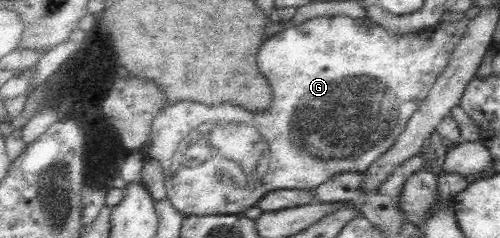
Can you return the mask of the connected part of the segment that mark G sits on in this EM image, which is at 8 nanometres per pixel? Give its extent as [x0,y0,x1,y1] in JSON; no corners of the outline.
[147,16,471,216]

